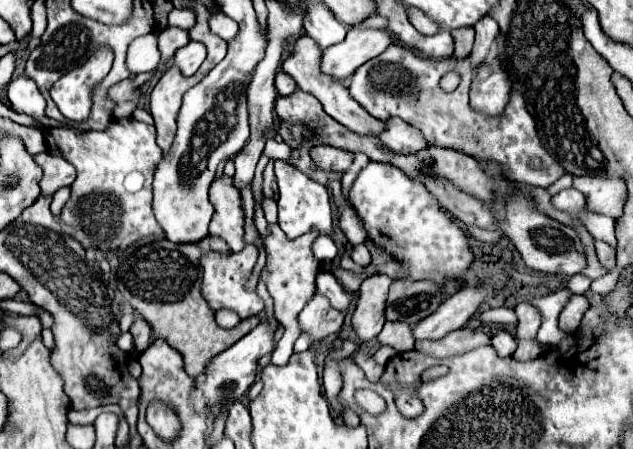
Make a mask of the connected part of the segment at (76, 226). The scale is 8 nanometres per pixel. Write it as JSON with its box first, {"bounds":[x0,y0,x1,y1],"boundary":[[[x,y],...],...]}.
{"bounds":[45,119,163,253],"boundary":[[[115,119],[111,129],[87,131],[83,135],[57,127],[45,131],[45,141],[49,153],[61,155],[77,169],[77,179],[71,185],[71,197],[61,209],[61,223],[85,249],[115,253],[125,251],[143,237],[163,237],[163,229],[159,229],[151,209],[153,173],[163,156],[155,141],[153,125],[135,119]]]}

